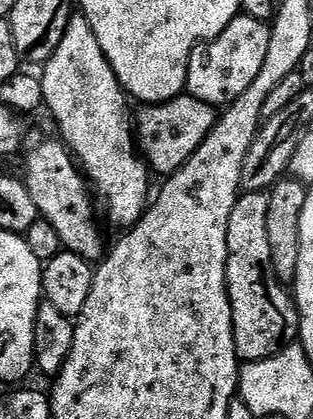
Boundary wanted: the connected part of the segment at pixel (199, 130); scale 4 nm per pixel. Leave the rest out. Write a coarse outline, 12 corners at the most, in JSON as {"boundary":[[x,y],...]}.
{"boundary":[[190,95],[133,121],[152,170],[170,175],[205,143],[216,106]]}

